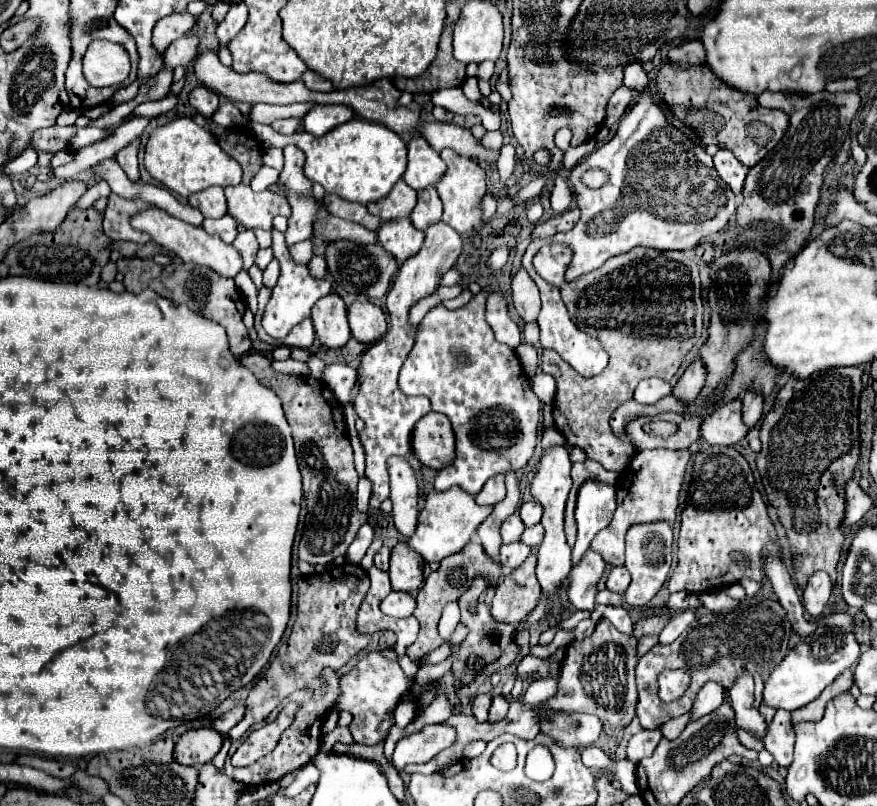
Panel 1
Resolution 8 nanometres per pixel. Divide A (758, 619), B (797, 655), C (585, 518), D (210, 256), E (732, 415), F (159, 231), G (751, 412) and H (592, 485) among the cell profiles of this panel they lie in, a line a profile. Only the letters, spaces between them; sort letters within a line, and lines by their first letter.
A
B
C H
D F
E
G

